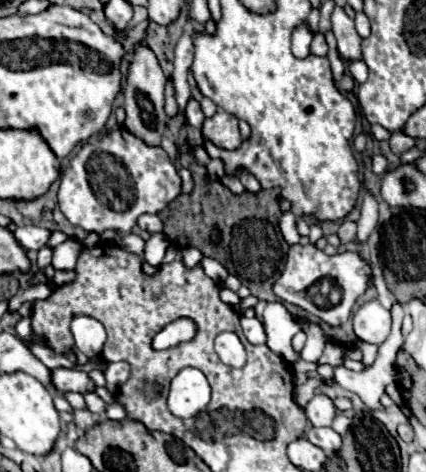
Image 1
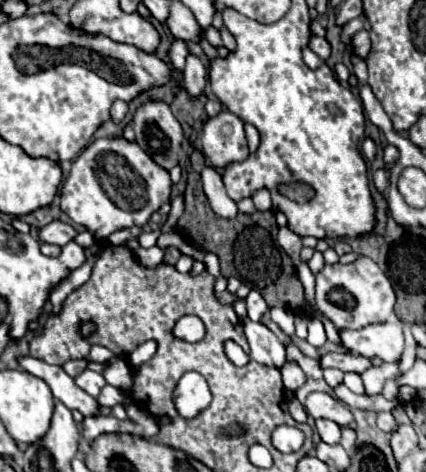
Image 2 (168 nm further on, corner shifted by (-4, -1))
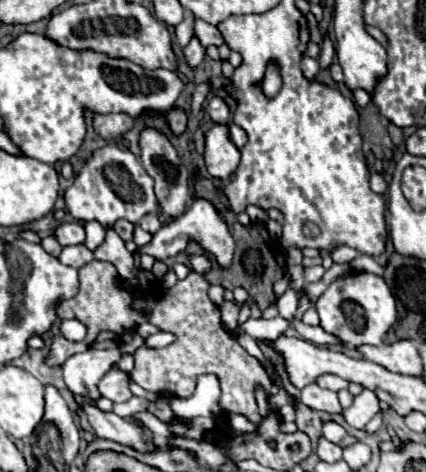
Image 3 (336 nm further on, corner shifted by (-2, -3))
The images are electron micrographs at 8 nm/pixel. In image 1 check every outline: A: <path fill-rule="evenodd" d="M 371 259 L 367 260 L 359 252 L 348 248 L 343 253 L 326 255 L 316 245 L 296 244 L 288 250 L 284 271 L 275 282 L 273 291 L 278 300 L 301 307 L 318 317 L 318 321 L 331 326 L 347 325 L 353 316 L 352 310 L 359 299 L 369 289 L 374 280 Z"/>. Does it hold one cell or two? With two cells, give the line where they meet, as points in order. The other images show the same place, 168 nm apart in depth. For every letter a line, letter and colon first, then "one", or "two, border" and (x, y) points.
A: one

